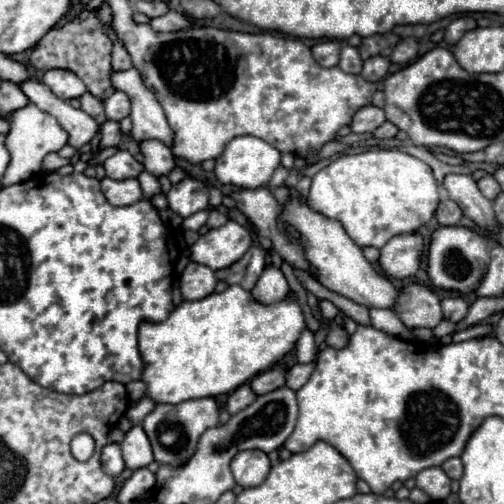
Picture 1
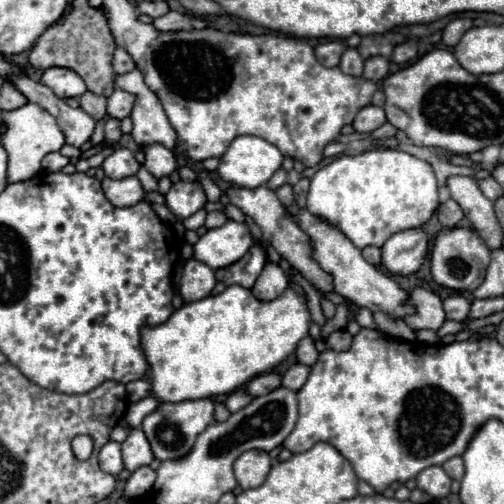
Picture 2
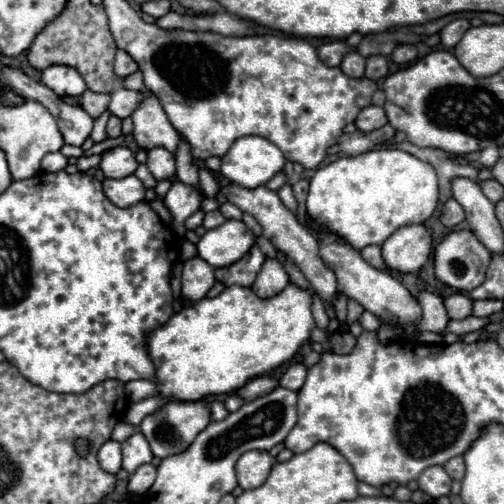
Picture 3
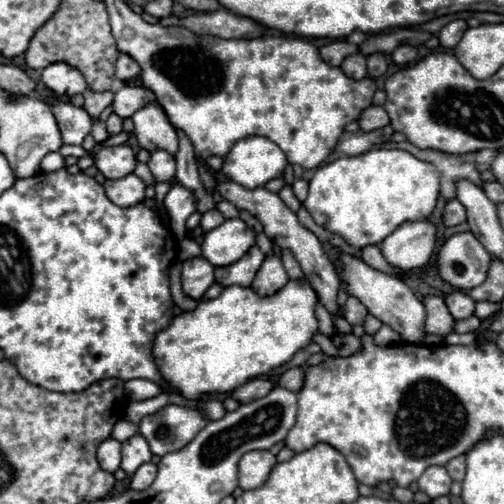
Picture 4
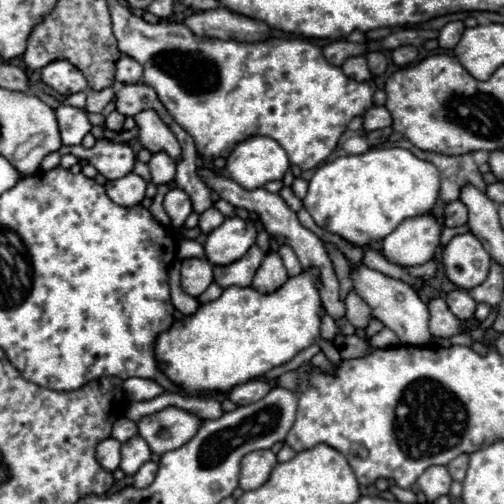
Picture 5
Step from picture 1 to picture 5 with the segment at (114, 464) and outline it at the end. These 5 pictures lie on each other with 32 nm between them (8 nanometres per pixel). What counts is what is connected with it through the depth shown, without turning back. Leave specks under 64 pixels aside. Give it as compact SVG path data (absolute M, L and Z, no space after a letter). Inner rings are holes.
M106 438L98 444L96 448L96 458L100 462L100 466L108 472L114 472L120 466L120 442L114 438Z

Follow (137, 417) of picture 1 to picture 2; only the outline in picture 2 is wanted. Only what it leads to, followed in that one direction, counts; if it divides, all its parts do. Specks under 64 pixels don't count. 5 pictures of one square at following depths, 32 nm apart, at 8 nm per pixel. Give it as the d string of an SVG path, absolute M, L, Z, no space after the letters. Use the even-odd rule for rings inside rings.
M147 396L129 406L125 420L133 428L139 427L142 424L142 420L144 420L144 418L150 414L158 404L160 404L160 402L154 400L153 396Z

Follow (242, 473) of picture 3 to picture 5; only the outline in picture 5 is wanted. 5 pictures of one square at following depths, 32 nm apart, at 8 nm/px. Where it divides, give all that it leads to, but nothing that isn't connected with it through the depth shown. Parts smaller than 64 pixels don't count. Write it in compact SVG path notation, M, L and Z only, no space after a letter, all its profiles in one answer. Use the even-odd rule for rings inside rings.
M272 450L248 452L240 462L240 488L242 490L260 488L268 480L274 466L276 456L272 454Z

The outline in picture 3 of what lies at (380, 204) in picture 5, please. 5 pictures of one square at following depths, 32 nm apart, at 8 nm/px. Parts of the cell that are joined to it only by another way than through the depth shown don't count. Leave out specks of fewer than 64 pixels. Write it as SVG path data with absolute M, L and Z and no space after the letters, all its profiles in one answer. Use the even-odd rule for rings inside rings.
M396 148L370 150L358 156L340 156L328 166L318 168L314 178L310 180L310 192L306 200L308 214L318 224L324 224L328 230L340 234L358 250L370 244L382 246L388 236L392 236L396 230L404 226L424 224L432 216L436 206L438 206L438 178L434 168L428 162L422 162L416 156Z

